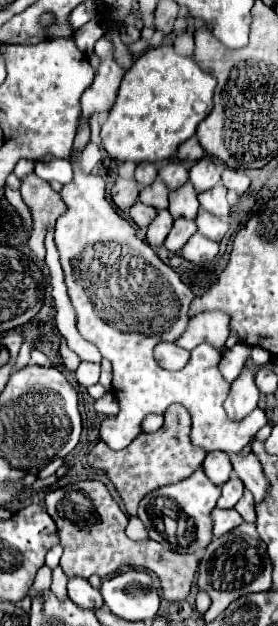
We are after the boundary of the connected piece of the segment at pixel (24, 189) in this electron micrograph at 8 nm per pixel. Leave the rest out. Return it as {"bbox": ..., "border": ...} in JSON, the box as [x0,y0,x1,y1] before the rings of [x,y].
{"bbox":[21,173,65,267],"border":[[[35,173],[21,179],[21,197],[31,211],[33,217],[33,235],[29,239],[29,247],[37,259],[37,265],[43,267],[45,259],[45,233],[55,227],[55,219],[65,211],[65,203],[57,191],[49,187],[47,181],[37,177]]]}

